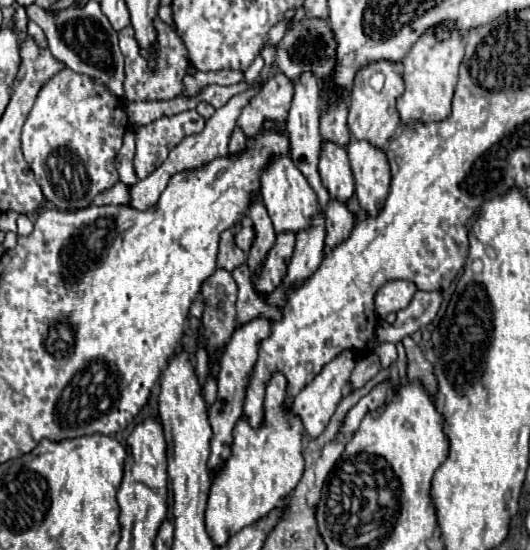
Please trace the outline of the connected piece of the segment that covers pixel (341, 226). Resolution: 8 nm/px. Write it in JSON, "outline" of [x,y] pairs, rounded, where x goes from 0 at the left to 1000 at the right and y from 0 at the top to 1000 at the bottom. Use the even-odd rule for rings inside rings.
{"outline":[[[626,362],[615,380],[615,460],[623,449],[645,442],[668,413],[668,391],[653,369]]]}

